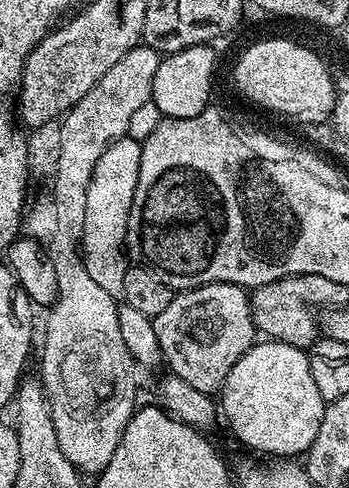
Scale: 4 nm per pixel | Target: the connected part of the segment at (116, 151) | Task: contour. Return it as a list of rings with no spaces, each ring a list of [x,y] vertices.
[[[119,138],[113,144],[109,144],[105,152],[101,152],[101,160],[97,160],[97,166],[93,168],[93,180],[89,180],[89,192],[85,196],[85,224],[81,243],[83,263],[94,282],[112,296],[122,295],[125,272],[129,265],[129,255],[125,249],[127,221],[129,208],[133,204],[133,192],[137,192],[137,176],[141,168],[141,145],[138,141],[134,142],[133,138]]]

